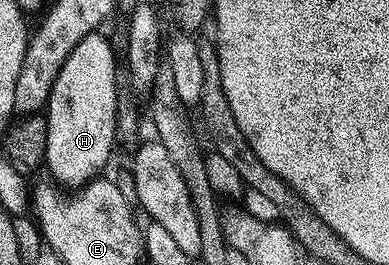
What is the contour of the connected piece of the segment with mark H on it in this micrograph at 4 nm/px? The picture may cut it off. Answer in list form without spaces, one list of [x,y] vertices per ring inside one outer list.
[[[103,33],[86,35],[77,41],[77,49],[69,53],[65,65],[61,65],[45,108],[48,131],[45,167],[51,170],[60,188],[87,186],[110,161],[111,150],[117,147],[116,104],[115,51]]]

